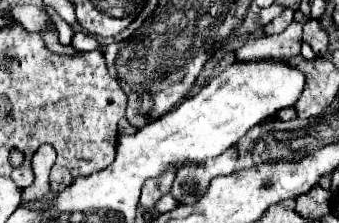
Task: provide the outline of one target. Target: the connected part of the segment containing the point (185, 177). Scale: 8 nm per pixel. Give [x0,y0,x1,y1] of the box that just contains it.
[172,147,236,203]

